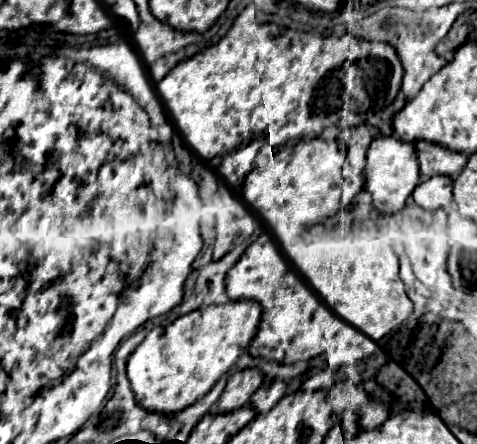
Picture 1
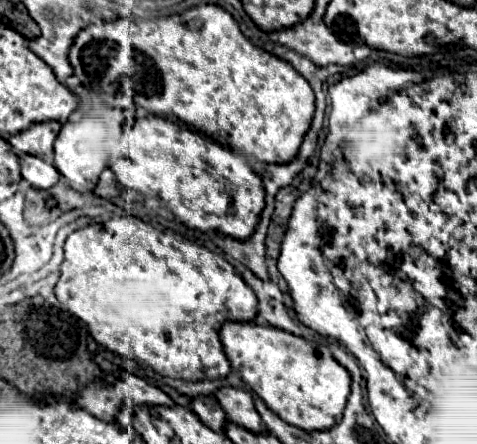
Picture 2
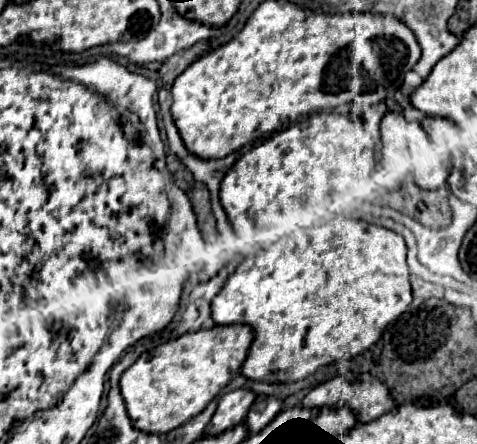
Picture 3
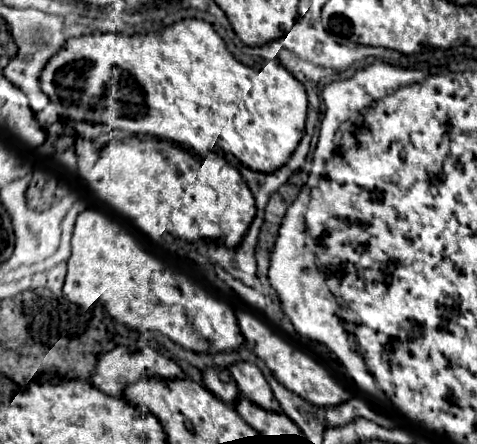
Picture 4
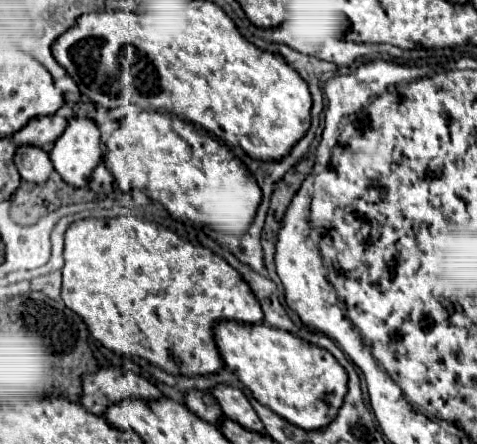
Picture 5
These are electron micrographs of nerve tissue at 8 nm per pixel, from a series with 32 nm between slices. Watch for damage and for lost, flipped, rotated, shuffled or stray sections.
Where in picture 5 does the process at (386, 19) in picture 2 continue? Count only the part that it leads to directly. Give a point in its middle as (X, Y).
(376, 4)

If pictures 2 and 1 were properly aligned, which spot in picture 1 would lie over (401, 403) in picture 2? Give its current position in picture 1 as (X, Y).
(74, 387)

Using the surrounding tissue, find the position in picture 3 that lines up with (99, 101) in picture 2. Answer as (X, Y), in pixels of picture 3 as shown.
(384, 98)

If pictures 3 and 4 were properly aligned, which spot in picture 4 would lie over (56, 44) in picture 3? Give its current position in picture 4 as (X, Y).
(427, 48)

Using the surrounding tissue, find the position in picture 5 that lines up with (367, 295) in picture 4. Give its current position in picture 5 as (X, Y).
(371, 289)

